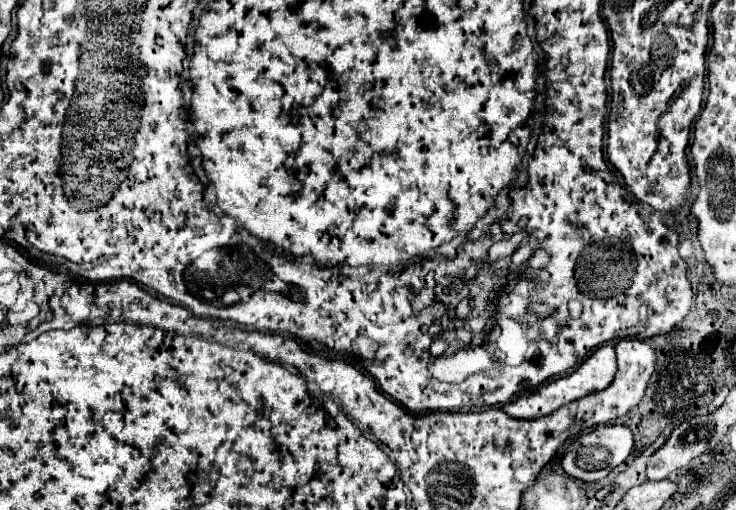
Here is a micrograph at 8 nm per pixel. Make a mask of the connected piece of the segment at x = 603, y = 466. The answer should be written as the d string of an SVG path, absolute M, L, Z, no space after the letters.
M598 425L590 433L582 433L572 441L570 449L562 455L560 465L574 479L598 481L598 479L608 477L608 473L614 467L624 463L632 451L632 447L634 447L634 435L628 427L624 427L624 425Z

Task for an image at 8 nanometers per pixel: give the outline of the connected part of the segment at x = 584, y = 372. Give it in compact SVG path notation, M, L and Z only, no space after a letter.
M604 345L600 349L596 349L574 373L570 375L564 375L560 379L554 379L550 383L544 383L542 387L538 387L534 393L528 393L528 395L520 395L518 399L506 403L502 407L502 411L514 419L538 419L542 415L548 415L556 409L560 409L562 405L566 403L572 403L574 399L580 399L580 397L586 397L594 391L600 391L600 389L606 389L610 383L612 383L612 377L616 375L616 355L614 355L614 347L612 345Z

